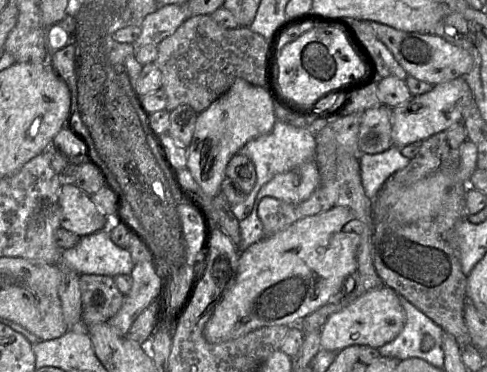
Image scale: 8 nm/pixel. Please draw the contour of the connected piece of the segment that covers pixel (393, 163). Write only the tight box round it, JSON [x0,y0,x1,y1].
[360,146,410,199]

